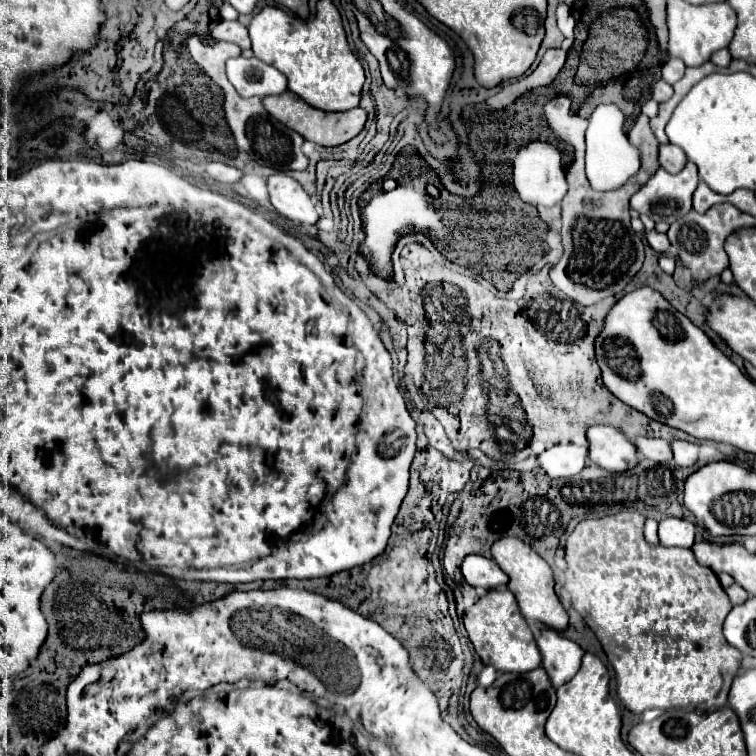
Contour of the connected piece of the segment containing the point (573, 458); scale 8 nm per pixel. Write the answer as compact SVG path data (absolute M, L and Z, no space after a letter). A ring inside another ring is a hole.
M555 444L537 456L539 466L551 478L569 478L583 470L587 464L587 446Z

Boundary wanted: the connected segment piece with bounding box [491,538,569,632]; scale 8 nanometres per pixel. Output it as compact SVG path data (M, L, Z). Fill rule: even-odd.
M499 538L491 546L491 554L493 554L493 560L499 564L499 568L509 576L507 586L515 594L521 614L525 618L539 620L539 622L543 622L549 628L555 628L559 632L565 630L567 622L569 622L569 616L567 616L565 608L561 606L555 590L553 590L555 580L553 580L553 572L549 568L549 564L537 552L533 552L529 544L525 544L519 538Z

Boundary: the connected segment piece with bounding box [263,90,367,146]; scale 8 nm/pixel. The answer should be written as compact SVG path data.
M285 90L283 94L277 96L267 96L263 98L263 106L267 108L267 112L279 120L281 124L285 124L287 128L299 132L305 140L311 140L319 146L339 146L349 142L353 136L357 136L367 120L367 112L363 108L351 108L347 112L323 112L317 108L311 108L309 104L305 104L297 94L293 94L291 90Z

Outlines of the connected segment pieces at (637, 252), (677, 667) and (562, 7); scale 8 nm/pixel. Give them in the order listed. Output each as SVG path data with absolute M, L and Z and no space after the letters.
M558 95L545 104L545 116L549 122L549 128L559 136L559 140L569 143L574 148L573 164L567 170L567 182L569 192L563 198L563 260L561 264L555 264L549 274L555 286L567 294L573 302L579 304L595 304L607 296L619 294L631 278L639 272L641 262L645 258L643 254L643 242L631 228L631 216L629 216L629 198L643 186L659 168L659 140L655 138L653 130L649 128L649 118L641 114L631 128L629 136L635 146L641 148L643 154L643 166L641 170L615 192L595 192L585 173L585 131L588 120L583 120L579 114L571 114L570 99L566 95Z
M619 512L613 516L605 516L599 520L583 520L575 526L575 530L571 532L571 536L567 538L565 544L565 560L569 564L567 568L567 582L565 588L571 594L571 602L573 608L583 616L585 624L595 632L607 660L611 662L613 670L615 670L615 678L617 678L617 696L623 702L623 706L635 714L643 714L649 708L697 708L697 710L717 710L721 706L725 706L727 702L727 692L731 688L731 680L735 678L739 666L741 666L741 652L737 648L733 648L731 644L727 644L721 626L725 616L729 614L729 610L733 608L733 604L729 602L727 592L721 588L715 572L711 568L701 566L695 560L695 554L691 548L667 548L667 546L653 546L645 540L643 536L643 524L645 524L645 516L641 516L639 512Z
M559 4L557 8L557 24L559 24L559 30L563 32L565 40L563 40L563 50L569 50L571 44L573 44L573 30L575 30L575 18L571 16L569 12L569 6L567 4Z

